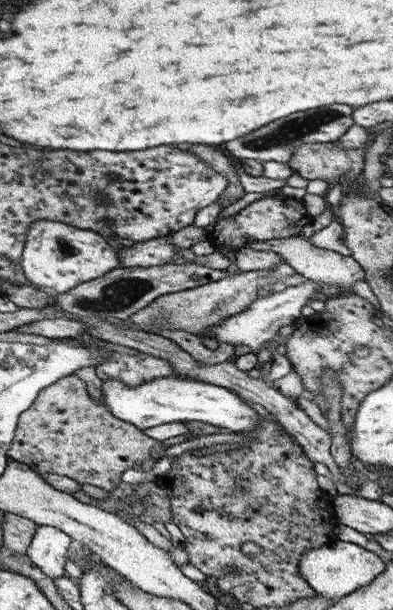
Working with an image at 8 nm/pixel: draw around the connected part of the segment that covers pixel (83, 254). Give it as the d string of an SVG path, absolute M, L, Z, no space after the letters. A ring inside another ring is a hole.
M53 221L31 225L21 254L25 278L40 289L64 295L80 284L100 279L106 272L120 267L118 251L97 232Z

